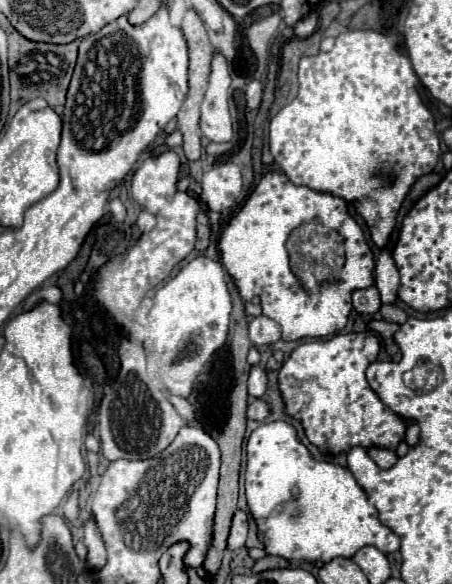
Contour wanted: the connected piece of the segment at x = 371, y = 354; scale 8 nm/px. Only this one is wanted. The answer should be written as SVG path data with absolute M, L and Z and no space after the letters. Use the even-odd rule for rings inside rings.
M374 332L336 334L296 346L278 372L286 412L292 418L300 418L308 440L322 452L338 454L356 444L396 450L398 442L404 440L406 426L412 420L402 420L382 404L364 376L380 349L380 339Z

